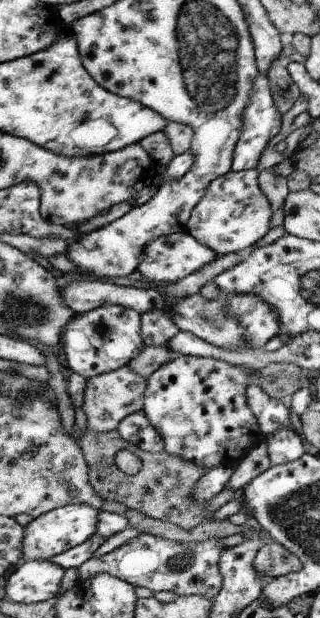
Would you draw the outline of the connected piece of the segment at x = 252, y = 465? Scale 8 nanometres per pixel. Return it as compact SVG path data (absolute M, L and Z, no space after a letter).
M265 441L250 451L236 464L223 489L231 489L236 495L249 481L270 467Z

